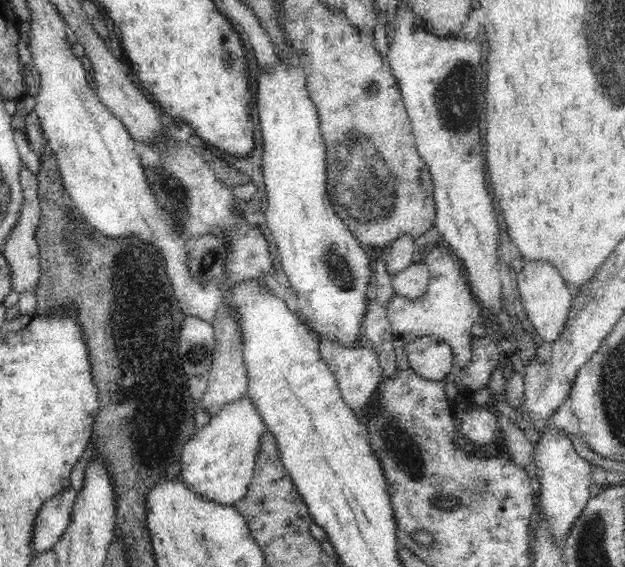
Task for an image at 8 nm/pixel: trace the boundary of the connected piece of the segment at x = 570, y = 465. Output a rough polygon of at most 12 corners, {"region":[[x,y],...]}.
{"region":[[547,428],[532,460],[541,514],[567,535],[591,498],[592,465]]}

